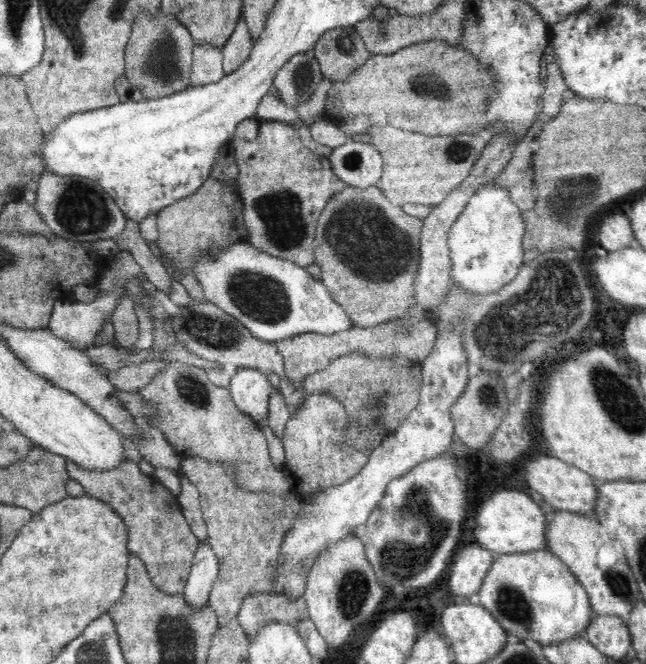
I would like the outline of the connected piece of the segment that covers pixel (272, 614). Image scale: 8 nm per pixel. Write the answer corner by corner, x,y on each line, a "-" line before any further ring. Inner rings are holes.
258,593
250,594
250,596
244,598
244,604
241,606
238,618
249,640
254,640
258,630
262,629
267,624
267,621
286,623
294,627
295,630
298,630
299,623
308,616
309,613
307,612
306,599
304,597
290,600
283,594

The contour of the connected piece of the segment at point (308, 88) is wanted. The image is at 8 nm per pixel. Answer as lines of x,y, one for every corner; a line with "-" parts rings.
312,52
292,56
284,67
276,73
273,85
278,89
278,98
286,106
296,109
306,104
316,92
323,74

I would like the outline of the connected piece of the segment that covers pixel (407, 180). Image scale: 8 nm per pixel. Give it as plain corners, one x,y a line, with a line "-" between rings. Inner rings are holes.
392,125
371,127
367,132
370,144
380,151
383,158
382,178
378,180
377,187
388,197
388,201
400,207
404,204
438,207
452,190
470,176
476,160
492,139
488,130
478,136
424,136

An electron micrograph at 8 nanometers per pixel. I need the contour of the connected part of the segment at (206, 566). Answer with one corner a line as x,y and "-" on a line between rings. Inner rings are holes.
208,541
199,544
183,597
188,606
200,611
209,604
209,595
219,576
220,563

